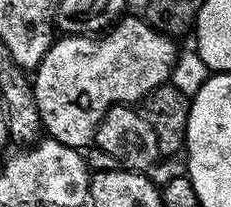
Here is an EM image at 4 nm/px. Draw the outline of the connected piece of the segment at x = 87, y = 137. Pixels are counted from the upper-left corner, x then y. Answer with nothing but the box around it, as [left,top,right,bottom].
[31,17,179,148]

